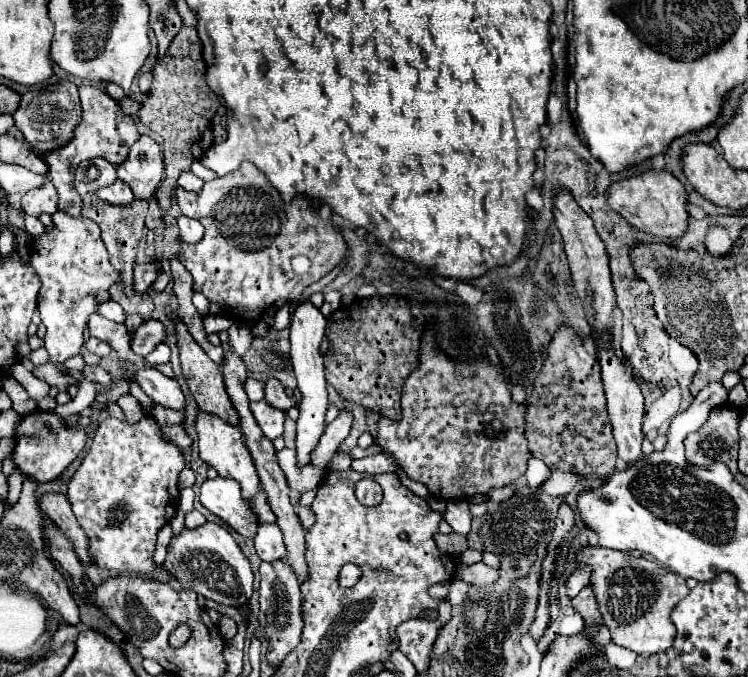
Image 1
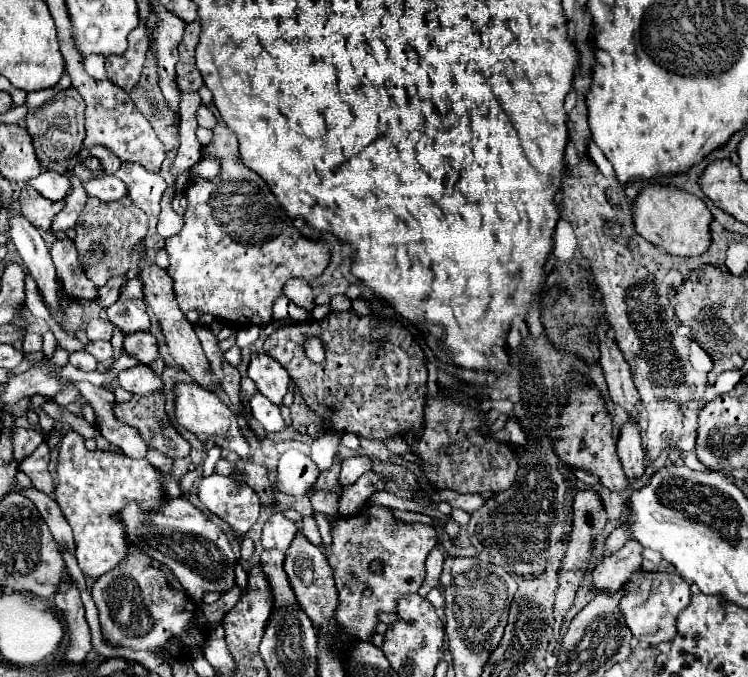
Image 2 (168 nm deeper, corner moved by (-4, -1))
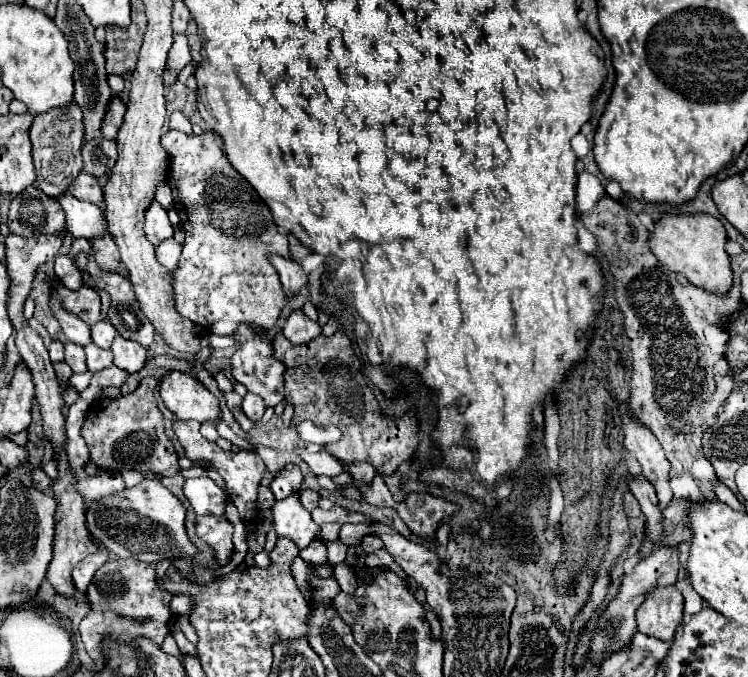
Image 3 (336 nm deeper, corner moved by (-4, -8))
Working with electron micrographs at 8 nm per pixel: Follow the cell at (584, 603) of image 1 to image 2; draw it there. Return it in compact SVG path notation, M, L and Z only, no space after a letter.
M628 539L628 543L618 549L612 555L606 555L594 569L594 585L606 587L608 591L618 589L618 585L624 585L624 581L630 579L630 575L638 569L642 569L642 545Z

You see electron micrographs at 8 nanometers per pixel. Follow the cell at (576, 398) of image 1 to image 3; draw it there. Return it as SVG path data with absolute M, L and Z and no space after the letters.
M626 492L626 494L624 494L624 502L622 502L622 508L624 508L624 512L626 512L626 516L628 516L628 518L640 516L640 506L638 506L636 498L634 498L630 492Z

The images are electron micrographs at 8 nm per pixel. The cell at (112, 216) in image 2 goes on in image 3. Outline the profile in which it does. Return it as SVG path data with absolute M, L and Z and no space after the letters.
M110 234L98 236L92 242L92 258L96 260L98 268L102 272L120 272L120 256L118 256L118 246L114 244Z

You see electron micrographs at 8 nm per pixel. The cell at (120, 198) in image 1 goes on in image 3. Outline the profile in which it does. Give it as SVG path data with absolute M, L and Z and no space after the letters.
M80 172L74 182L68 186L68 192L76 196L78 200L86 200L92 204L102 204L102 186L94 176L86 176L86 172Z

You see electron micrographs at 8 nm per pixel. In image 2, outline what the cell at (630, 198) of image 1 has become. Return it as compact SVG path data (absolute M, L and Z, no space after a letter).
M650 185L638 195L632 209L634 209L636 231L648 243L664 249L670 255L696 257L696 255L706 253L712 243L712 235L710 235L712 213L704 205L702 199L698 199L696 195L692 195L688 191L682 191L676 187Z

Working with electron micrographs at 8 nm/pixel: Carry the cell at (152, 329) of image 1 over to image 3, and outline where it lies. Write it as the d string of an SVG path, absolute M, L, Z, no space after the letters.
M116 336L112 352L114 352L114 364L118 368L124 368L126 372L140 372L148 360L148 348L140 346L138 342L124 340L122 336Z

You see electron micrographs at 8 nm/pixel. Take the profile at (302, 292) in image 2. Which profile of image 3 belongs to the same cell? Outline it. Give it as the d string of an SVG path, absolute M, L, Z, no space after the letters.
M270 256L270 262L280 274L282 292L286 296L286 302L296 298L306 286L308 286L308 274L302 270L302 266L294 260L282 260L282 256Z

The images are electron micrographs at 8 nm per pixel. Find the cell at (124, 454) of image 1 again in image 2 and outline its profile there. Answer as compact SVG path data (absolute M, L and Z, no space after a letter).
M72 429L60 439L56 471L56 501L74 531L80 571L84 577L96 579L114 569L130 553L128 541L124 537L124 525L118 521L118 511L130 501L136 501L144 511L154 511L160 505L164 491L160 487L158 473L148 459L130 459L128 455L98 449L88 451L84 447L84 437Z

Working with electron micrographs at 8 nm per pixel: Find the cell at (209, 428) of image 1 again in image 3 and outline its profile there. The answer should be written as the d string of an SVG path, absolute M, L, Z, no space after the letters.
M168 372L162 376L160 396L166 404L166 408L176 414L178 420L188 422L196 420L200 424L210 422L218 424L222 418L220 404L214 394L210 394L204 384L190 374L184 372Z

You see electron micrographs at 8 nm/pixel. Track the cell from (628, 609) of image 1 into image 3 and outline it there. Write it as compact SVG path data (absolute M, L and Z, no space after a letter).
M676 586L656 588L636 610L638 632L670 642L684 618L684 596Z

